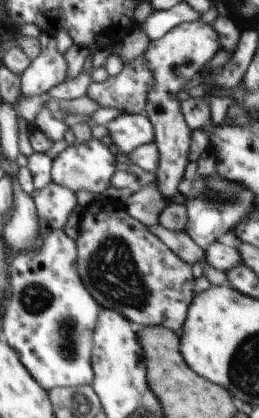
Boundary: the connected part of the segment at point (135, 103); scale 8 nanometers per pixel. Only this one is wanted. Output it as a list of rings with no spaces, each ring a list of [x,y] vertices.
[[[143,56],[136,58],[116,75],[110,75],[104,82],[92,82],[87,96],[100,107],[113,107],[122,113],[142,113],[146,96],[153,86],[153,72],[145,66]]]

